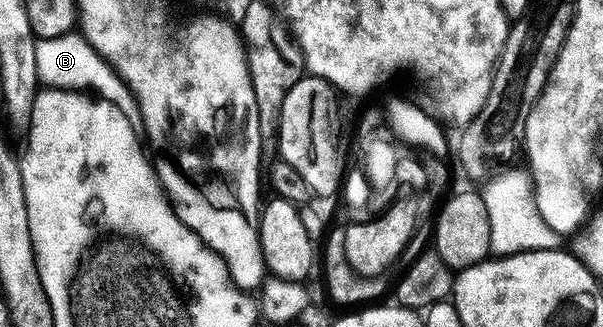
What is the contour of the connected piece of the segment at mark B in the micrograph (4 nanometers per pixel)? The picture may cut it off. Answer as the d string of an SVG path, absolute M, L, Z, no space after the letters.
M71 30L62 36L39 39L35 43L35 48L36 70L38 79L43 85L67 90L89 90L118 107L128 118L128 126L132 126L135 130L142 128L140 108L136 98L130 93L130 87L118 77L114 67L87 42L85 36Z

